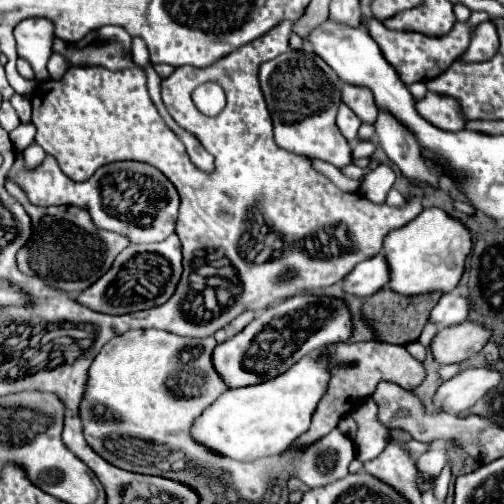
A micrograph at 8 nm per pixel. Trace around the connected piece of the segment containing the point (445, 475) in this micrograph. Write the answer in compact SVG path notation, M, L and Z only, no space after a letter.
M447 464L438 478L435 480L435 496L439 500L444 500L447 495L451 480L451 464Z

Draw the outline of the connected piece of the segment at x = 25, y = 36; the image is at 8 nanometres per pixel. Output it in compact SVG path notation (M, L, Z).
M27 18L19 22L15 28L15 40L17 40L17 52L31 64L35 80L37 82L49 80L47 60L53 52L53 40L55 40L55 26L51 24L51 20Z

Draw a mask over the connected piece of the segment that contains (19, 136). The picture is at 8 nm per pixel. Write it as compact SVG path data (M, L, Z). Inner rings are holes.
M21 124L9 136L11 136L11 142L15 144L15 148L25 150L27 146L31 146L35 142L35 126L33 124Z

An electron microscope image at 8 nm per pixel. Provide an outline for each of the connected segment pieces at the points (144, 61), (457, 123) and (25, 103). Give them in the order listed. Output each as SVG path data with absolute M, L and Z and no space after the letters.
M139 37L132 38L131 53L133 61L139 67L146 67L150 64L149 52L145 46L145 42Z
M427 92L425 98L415 102L415 108L429 124L435 124L441 130L457 132L465 126L459 104L449 96L439 96L439 94Z
M15 94L11 98L11 106L15 108L15 112L17 112L17 116L19 116L21 122L29 122L31 120L31 102L25 96Z

